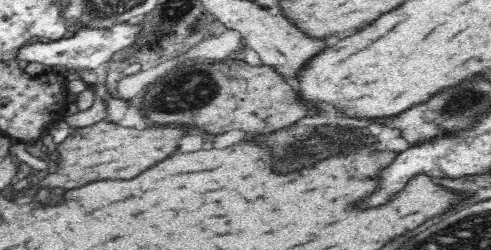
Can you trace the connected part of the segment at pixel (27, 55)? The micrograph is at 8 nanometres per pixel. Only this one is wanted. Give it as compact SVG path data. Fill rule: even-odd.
M126 21L126 23L116 23L107 29L92 29L92 27L81 27L73 34L67 34L65 37L57 39L56 41L38 41L28 42L19 49L17 59L20 61L27 61L27 63L42 63L47 65L50 70L56 65L67 67L69 74L82 69L100 69L103 65L108 63L111 55L119 49L131 46L134 40L140 37L142 33L141 22Z

